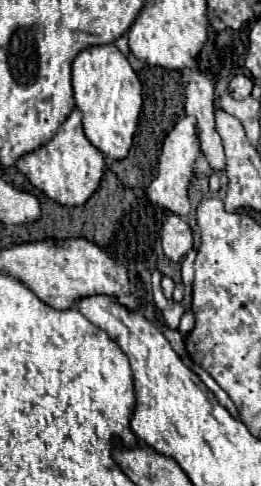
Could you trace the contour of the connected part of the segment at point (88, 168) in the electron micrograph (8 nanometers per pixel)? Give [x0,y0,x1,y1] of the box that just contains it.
[17,109,105,207]

